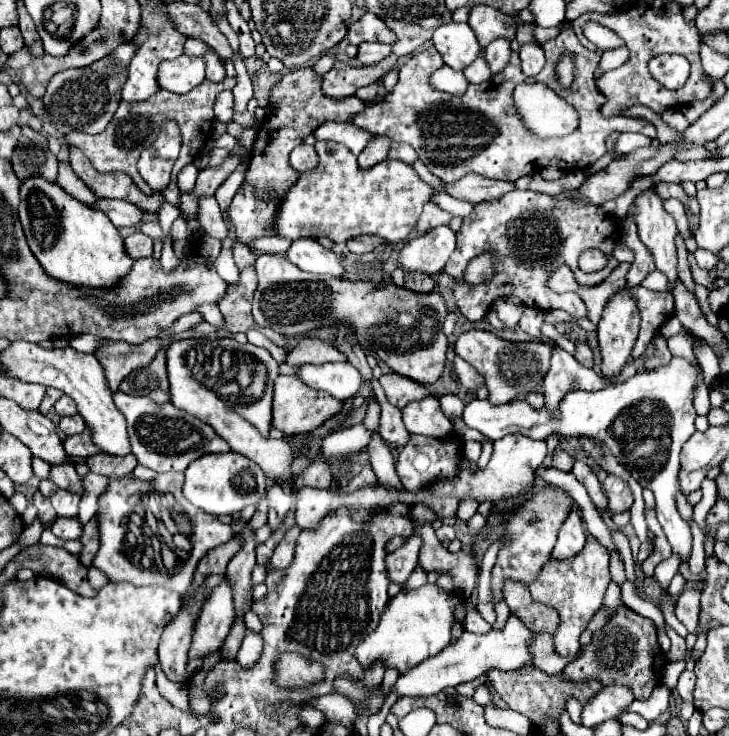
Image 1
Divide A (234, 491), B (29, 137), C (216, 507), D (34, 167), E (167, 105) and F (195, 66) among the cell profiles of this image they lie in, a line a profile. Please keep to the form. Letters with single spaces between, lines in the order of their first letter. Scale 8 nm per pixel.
A C
B D
E
F

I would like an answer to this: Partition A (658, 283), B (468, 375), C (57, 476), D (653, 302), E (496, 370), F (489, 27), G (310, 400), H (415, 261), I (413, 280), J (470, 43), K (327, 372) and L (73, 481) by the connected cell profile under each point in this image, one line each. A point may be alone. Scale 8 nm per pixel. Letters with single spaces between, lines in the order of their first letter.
A
B
C L
D
E
F
G
H
I
J
K

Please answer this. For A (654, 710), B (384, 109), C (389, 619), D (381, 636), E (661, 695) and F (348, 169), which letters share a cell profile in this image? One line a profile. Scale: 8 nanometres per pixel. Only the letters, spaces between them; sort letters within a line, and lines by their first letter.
A E
B
C D
F

